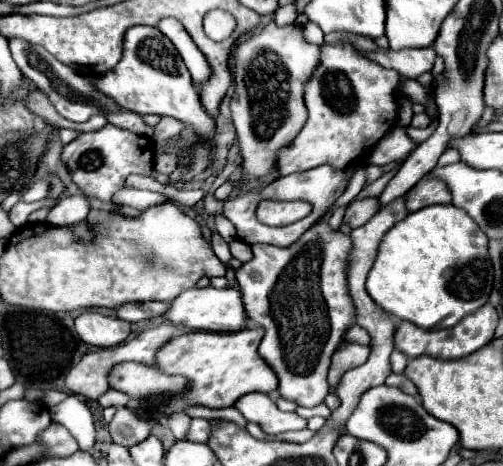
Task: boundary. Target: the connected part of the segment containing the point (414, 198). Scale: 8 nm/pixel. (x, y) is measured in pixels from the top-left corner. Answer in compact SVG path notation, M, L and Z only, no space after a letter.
M431 174L423 176L423 180L417 182L405 194L407 212L417 212L431 204L449 204L449 202L451 202L451 192L447 190L447 184L443 184L443 180L431 178Z

